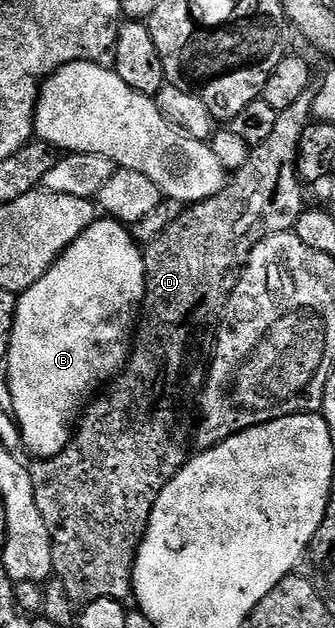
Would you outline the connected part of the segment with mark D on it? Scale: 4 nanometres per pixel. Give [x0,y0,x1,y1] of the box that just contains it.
[31,97,313,609]

